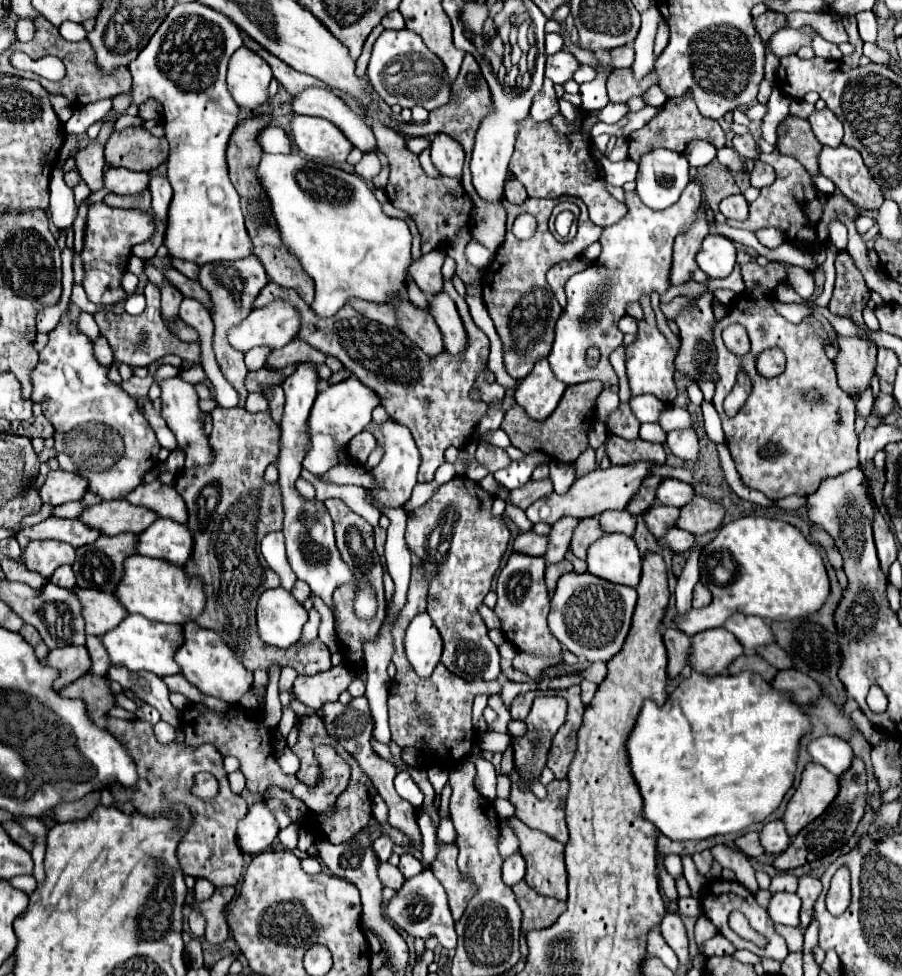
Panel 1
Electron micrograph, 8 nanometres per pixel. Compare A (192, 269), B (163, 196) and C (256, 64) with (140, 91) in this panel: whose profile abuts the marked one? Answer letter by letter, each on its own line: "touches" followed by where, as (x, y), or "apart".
A: touches (185, 260)
B: touches (171, 197)
C: touches (226, 81)

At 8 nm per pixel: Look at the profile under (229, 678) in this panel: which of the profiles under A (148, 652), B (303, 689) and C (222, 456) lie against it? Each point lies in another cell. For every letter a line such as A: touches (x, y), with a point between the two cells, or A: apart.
A: touches (179, 649)
B: apart
C: touches (225, 642)

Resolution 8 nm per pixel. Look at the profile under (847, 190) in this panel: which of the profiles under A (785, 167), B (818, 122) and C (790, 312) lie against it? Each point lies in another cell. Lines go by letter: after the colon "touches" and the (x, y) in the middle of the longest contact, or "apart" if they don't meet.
A: touches (847, 199)
B: touches (832, 146)
C: apart

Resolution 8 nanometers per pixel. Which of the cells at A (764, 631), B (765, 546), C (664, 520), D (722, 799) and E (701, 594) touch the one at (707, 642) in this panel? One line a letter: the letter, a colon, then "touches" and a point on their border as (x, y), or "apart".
A: touches (735, 637)
B: touches (705, 630)
C: apart
D: touches (706, 674)
E: apart

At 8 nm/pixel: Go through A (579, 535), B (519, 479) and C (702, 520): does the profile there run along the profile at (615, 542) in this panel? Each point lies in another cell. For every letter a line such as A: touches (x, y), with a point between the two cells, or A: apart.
A: touches (591, 544)
B: apart
C: apart

